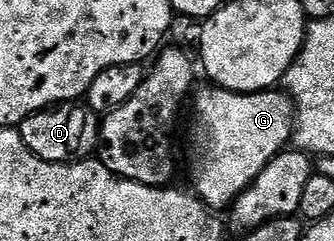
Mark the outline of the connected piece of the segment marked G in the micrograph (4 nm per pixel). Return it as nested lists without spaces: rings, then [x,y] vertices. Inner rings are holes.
[[[213,83],[207,86],[207,89],[199,88],[192,97],[194,118],[190,121],[190,177],[194,180],[193,192],[203,203],[210,206],[211,210],[226,211],[253,183],[256,175],[260,175],[260,171],[268,167],[268,163],[275,155],[283,152],[291,144],[296,114],[293,101],[282,91],[233,93],[231,89],[219,89]]]

